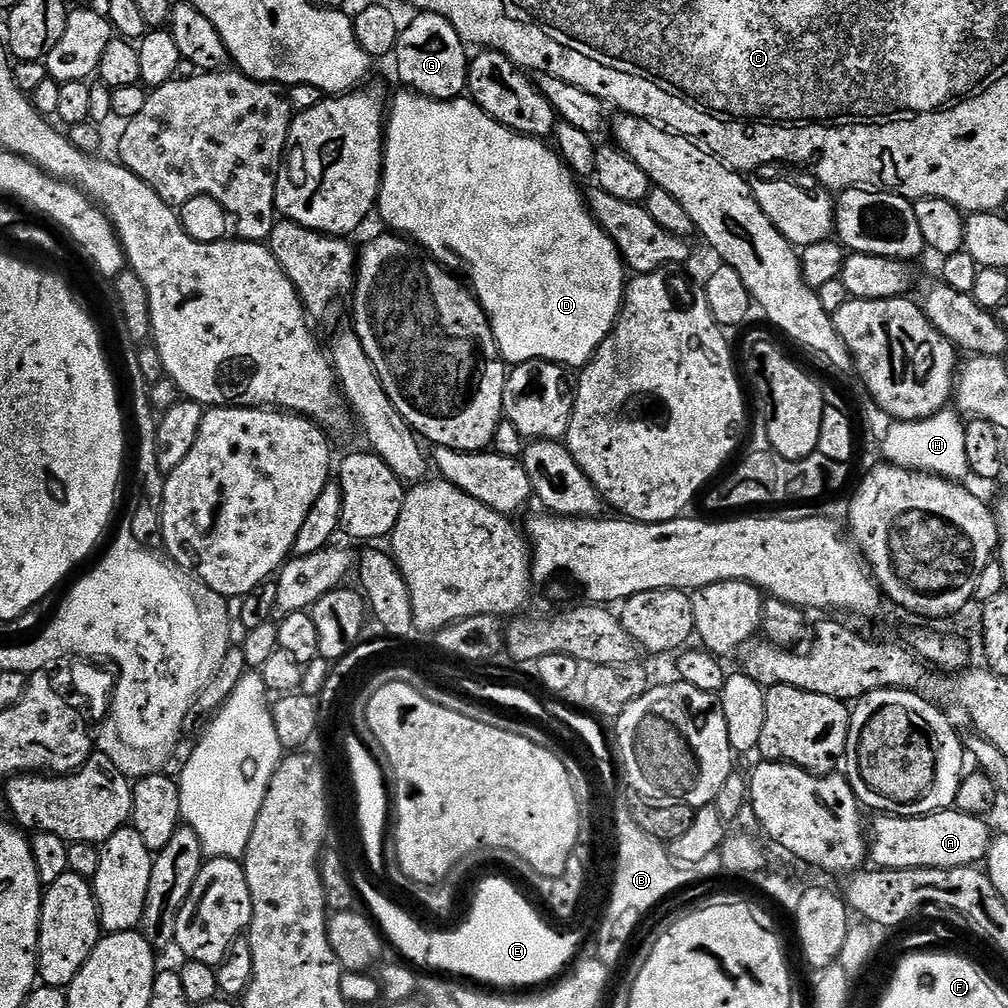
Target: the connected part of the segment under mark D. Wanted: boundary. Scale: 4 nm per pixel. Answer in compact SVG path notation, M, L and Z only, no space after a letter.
M400 90L392 100L392 108L386 112L384 130L384 176L380 180L378 216L389 224L393 233L399 234L424 249L433 260L453 274L459 274L470 285L476 301L488 316L500 354L509 365L525 364L531 360L549 360L565 369L583 369L592 355L612 333L620 308L624 305L626 287L626 265L618 246L606 234L606 230L592 217L585 193L580 193L577 177L555 151L547 148L543 139L524 136L502 127L490 114L486 114L471 99L431 100L429 96L418 96L411 90Z

